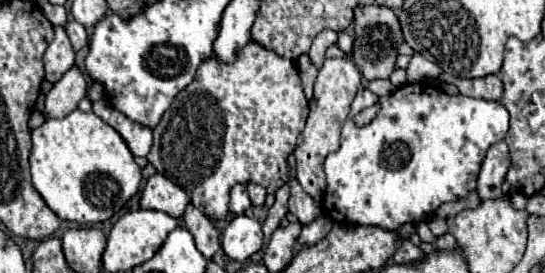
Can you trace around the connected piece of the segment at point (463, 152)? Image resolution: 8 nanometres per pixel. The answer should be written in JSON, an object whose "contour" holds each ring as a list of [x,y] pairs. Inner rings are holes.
{"contour":[[[430,83],[402,85],[388,97],[376,97],[362,87],[352,103],[352,111],[344,123],[342,143],[336,153],[330,153],[324,161],[324,173],[328,187],[322,201],[322,211],[330,219],[340,223],[356,223],[368,227],[380,227],[386,231],[398,231],[406,223],[422,223],[448,201],[466,199],[476,189],[478,173],[486,151],[496,141],[502,141],[508,133],[508,111],[498,101],[472,99],[464,95],[448,95]],[[380,103],[376,119],[366,127],[356,127],[352,117],[358,111]]]}

